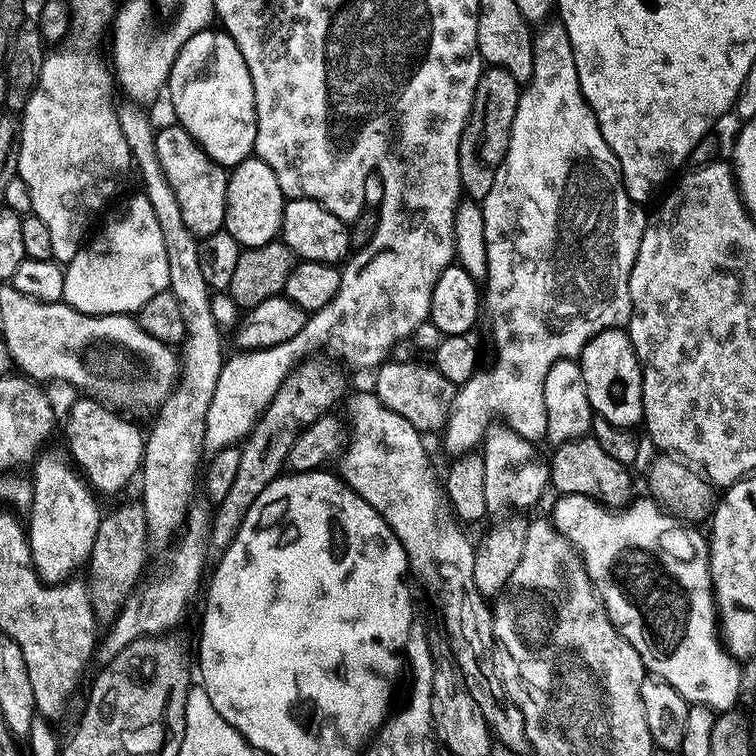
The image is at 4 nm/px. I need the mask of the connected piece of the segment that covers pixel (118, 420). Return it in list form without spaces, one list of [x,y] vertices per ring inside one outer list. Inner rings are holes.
[[[77,399],[68,412],[68,425],[64,428],[68,435],[68,448],[72,451],[71,459],[98,492],[114,492],[130,483],[135,472],[137,475],[141,471],[145,433],[140,433],[130,421],[123,420],[119,411],[97,400]]]

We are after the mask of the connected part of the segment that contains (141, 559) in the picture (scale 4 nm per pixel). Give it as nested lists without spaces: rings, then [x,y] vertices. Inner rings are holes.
[[[126,504],[101,517],[98,534],[95,535],[94,546],[86,566],[88,597],[97,625],[110,626],[116,620],[124,601],[137,587],[136,582],[142,574],[146,562],[146,548],[149,546],[143,505]]]

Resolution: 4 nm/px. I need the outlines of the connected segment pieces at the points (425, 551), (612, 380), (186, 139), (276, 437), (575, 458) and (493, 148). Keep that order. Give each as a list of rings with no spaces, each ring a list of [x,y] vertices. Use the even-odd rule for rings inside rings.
[[[368,390],[368,392],[356,392],[347,397],[346,405],[348,404],[348,424],[352,427],[352,433],[347,433],[346,443],[343,445],[342,451],[339,453],[338,461],[340,460],[340,469],[338,469],[338,475],[345,484],[348,484],[356,493],[359,494],[366,502],[370,502],[370,506],[374,506],[374,510],[378,510],[378,514],[386,523],[390,526],[390,530],[394,530],[394,534],[398,538],[398,542],[402,542],[402,546],[406,550],[406,558],[408,559],[408,566],[411,575],[417,576],[420,579],[422,587],[428,591],[430,599],[436,603],[436,608],[440,611],[440,616],[444,619],[444,625],[442,625],[442,631],[445,636],[448,637],[450,646],[454,650],[454,658],[458,662],[458,666],[462,670],[462,674],[466,678],[466,686],[470,689],[470,695],[473,696],[474,702],[478,702],[478,710],[482,710],[482,718],[486,718],[488,723],[488,730],[495,736],[495,739],[499,741],[501,745],[511,749],[517,754],[527,753],[529,751],[528,739],[526,738],[526,728],[522,722],[522,710],[518,710],[518,706],[514,706],[508,699],[508,695],[504,693],[504,682],[499,671],[492,672],[492,652],[488,649],[488,644],[484,641],[484,632],[480,629],[480,608],[476,603],[482,600],[480,591],[474,586],[474,558],[476,557],[476,550],[473,541],[468,541],[468,536],[463,532],[461,525],[456,522],[452,524],[444,525],[440,524],[440,504],[442,508],[442,492],[438,487],[438,480],[436,484],[436,476],[432,473],[432,468],[428,465],[428,452],[424,449],[425,437],[418,431],[414,426],[410,426],[410,422],[406,422],[406,418],[402,418],[402,414],[394,414],[394,410],[387,408],[379,398],[376,397],[375,391]]]
[[[604,328],[586,342],[580,351],[578,363],[582,370],[582,382],[586,382],[586,398],[590,398],[593,413],[614,426],[635,429],[644,418],[642,382],[644,370],[636,356],[624,328]]]
[[[175,122],[169,124],[169,128],[160,128],[155,133],[157,158],[161,162],[162,172],[178,198],[185,226],[197,238],[212,235],[224,226],[229,173],[221,164],[214,162],[206,154],[206,150],[198,146],[198,142],[194,142],[187,130]]]
[[[308,363],[297,364],[288,373],[282,386],[269,402],[268,409],[261,412],[256,425],[243,441],[240,448],[238,474],[235,475],[226,498],[215,505],[214,512],[216,513],[213,514],[212,520],[210,519],[206,540],[211,551],[213,548],[216,554],[224,553],[234,542],[242,526],[242,518],[246,518],[246,510],[254,506],[254,498],[258,498],[258,494],[262,494],[262,490],[266,490],[266,486],[270,486],[270,482],[274,482],[277,476],[285,471],[290,450],[301,432],[309,424],[314,423],[319,416],[332,410],[340,399],[340,403],[345,399],[344,387],[347,386],[348,380],[338,369],[331,368],[328,364]]]
[[[590,434],[559,445],[550,456],[550,484],[565,496],[589,496],[609,510],[619,510],[633,503],[632,476],[629,465],[610,458]]]
[[[488,66],[480,73],[480,81],[474,90],[472,113],[460,135],[458,150],[460,187],[469,200],[483,202],[486,194],[490,194],[490,186],[494,186],[494,174],[501,172],[504,167],[521,91],[521,81],[514,79],[504,68]]]

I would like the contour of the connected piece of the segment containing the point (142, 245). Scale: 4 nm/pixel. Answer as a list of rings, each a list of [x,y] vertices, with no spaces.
[[[146,195],[130,197],[124,213],[94,236],[64,268],[63,303],[91,316],[136,314],[154,294],[168,291],[170,266],[166,266],[166,245]]]

